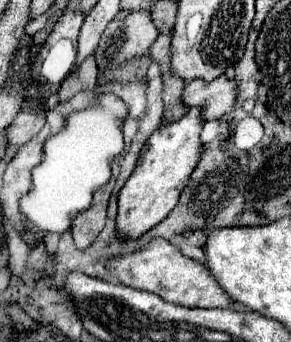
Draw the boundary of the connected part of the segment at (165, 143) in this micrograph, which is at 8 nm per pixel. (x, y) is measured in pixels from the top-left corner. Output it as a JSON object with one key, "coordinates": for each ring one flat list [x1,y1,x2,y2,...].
{"coordinates":[[191,107,179,121,161,125,147,139,137,167,123,185,119,193,119,215,117,215,117,231,125,237,137,239,147,233,151,227,161,223,177,205,183,187,187,185,191,171,195,171,199,157,203,153,203,143,199,139,203,127,203,111,199,107]]}

